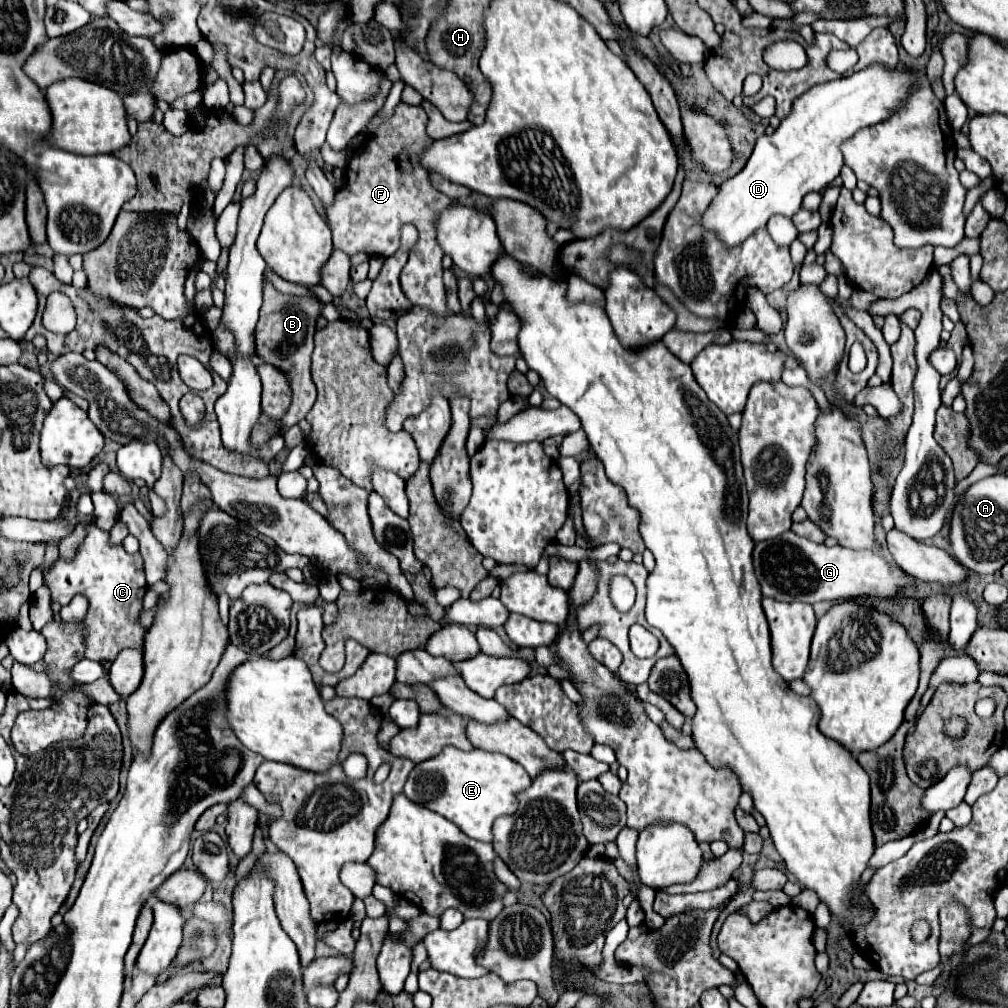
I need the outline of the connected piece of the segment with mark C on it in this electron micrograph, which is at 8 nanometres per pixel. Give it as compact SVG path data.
M93 523L87 527L87 537L79 547L75 559L57 561L51 573L45 575L45 583L51 589L51 597L61 605L67 605L75 595L89 599L84 623L86 626L85 657L99 663L111 663L121 649L143 649L145 629L141 629L139 615L143 609L143 597L147 581L143 573L143 559L139 553L127 553L123 545L109 545L109 533L101 531Z

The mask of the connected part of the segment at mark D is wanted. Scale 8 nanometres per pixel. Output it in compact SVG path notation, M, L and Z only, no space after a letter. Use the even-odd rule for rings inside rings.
M871 65L865 67L849 77L841 77L829 83L813 85L813 89L805 91L797 101L793 101L793 109L789 111L789 117L781 121L781 125L775 129L773 135L759 137L755 143L755 149L745 165L743 171L739 171L735 177L727 179L719 187L719 195L711 201L709 209L705 211L701 223L703 227L717 233L717 237L727 245L735 247L741 241L745 241L749 235L753 235L755 229L765 227L771 215L785 215L793 217L801 209L801 201L811 191L825 189L841 171L843 167L843 155L841 155L841 143L857 133L859 129L867 125L875 125L891 117L919 87L919 69L911 67L895 67L889 69L887 65Z

